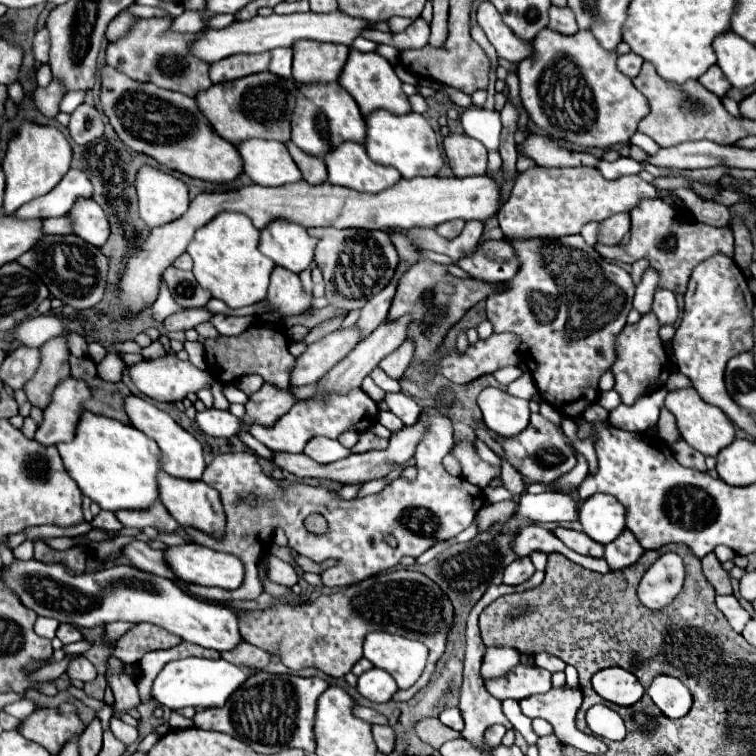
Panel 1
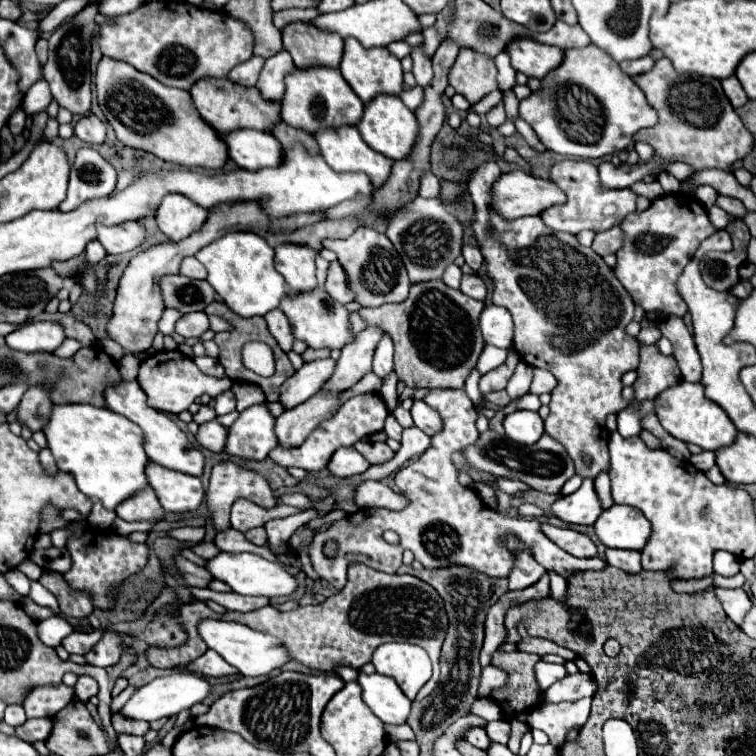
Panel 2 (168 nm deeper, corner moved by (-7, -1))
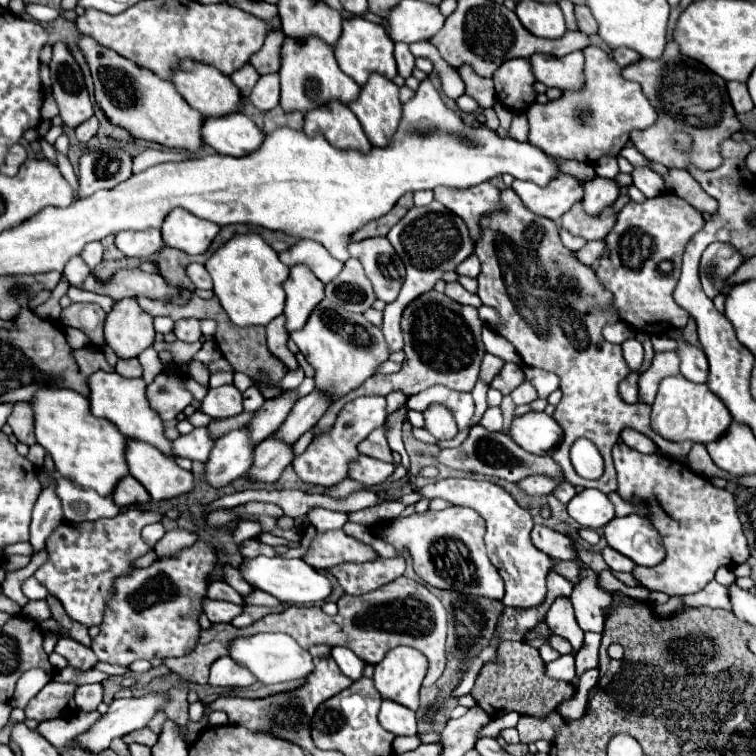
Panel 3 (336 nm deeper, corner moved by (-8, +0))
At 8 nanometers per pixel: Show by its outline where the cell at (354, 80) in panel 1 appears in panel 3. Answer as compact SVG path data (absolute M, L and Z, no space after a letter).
M362 17L344 19L342 35L340 35L340 41L334 47L334 53L336 53L336 61L338 61L340 69L348 77L352 77L358 85L364 85L368 81L370 73L380 73L388 79L394 79L398 75L396 61L394 61L394 41L388 37L388 33L382 25L370 23Z

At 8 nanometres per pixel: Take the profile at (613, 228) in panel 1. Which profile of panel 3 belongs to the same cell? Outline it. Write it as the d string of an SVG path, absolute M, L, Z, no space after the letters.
M590 241L590 243L586 243L580 251L576 251L574 255L576 255L576 259L578 259L580 263L592 267L592 265L600 259L600 255L604 253L604 249L606 249L606 243L604 243L604 241Z

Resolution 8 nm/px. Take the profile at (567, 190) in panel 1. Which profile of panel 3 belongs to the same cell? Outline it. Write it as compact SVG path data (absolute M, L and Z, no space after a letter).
M576 203L568 215L562 217L562 227L566 227L572 235L576 237L582 237L586 241L598 241L598 239L604 239L610 229L614 227L616 223L616 215L612 211L612 207L608 207L602 215L598 217L588 217L584 211L582 211L582 203Z

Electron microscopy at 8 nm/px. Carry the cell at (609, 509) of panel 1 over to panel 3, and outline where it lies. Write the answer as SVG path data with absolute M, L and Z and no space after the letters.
M616 517L604 527L604 535L612 549L626 555L636 565L652 567L662 563L666 557L662 539L646 517Z

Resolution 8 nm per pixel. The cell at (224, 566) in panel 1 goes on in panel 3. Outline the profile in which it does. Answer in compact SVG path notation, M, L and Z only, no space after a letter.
M256 557L256 559L246 559L240 565L240 573L244 579L254 587L262 589L270 595L274 595L278 601L292 601L296 605L310 605L310 603L322 603L332 595L332 583L330 579L306 565L302 559L280 559L280 557Z

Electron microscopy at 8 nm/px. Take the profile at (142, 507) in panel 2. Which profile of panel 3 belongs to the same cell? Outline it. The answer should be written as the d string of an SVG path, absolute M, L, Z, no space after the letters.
M126 475L124 479L120 479L120 483L116 483L116 491L112 493L112 499L120 507L128 507L138 503L148 503L150 495L132 475Z

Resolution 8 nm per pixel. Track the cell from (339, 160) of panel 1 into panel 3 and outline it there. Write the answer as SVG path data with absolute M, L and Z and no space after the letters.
M330 99L326 105L314 111L308 111L304 119L306 123L302 131L306 135L322 133L336 149L356 149L362 153L368 153L372 149L356 115L350 111L348 105L336 99Z

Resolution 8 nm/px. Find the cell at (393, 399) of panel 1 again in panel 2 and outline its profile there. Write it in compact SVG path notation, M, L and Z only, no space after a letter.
M413 400L411 416L413 416L415 426L421 428L427 436L433 436L433 434L441 428L441 418L439 418L439 414L437 414L433 408L429 408L423 400Z

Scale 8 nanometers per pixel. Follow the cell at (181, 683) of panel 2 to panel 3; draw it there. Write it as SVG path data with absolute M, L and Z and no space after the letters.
M148 693L144 697L132 699L114 699L108 711L88 731L76 735L70 741L70 747L82 747L84 751L100 753L110 747L112 739L146 727L146 723L154 717L156 711L162 709L166 701L168 697L160 693Z

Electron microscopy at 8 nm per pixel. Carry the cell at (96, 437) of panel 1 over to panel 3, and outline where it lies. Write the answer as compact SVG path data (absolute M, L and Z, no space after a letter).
M40 391L40 395L32 397L30 405L34 411L36 443L50 453L58 473L76 481L84 489L94 489L100 495L112 495L118 479L128 473L124 459L126 437L106 419L92 417L88 399L76 395L76 391Z

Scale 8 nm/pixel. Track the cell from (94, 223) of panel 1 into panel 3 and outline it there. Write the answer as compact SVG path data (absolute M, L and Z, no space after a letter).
M148 227L142 231L120 231L116 235L116 247L128 257L148 259L164 247L164 241L160 229Z

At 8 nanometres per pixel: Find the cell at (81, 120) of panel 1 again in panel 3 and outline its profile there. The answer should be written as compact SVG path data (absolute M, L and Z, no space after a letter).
M90 117L80 127L76 127L76 139L80 143L88 143L96 135L96 131L98 131L98 119L96 117Z

